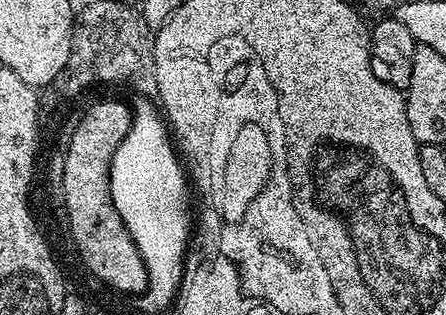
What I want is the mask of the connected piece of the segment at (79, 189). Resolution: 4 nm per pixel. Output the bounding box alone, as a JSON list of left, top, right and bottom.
[66,99,148,295]

